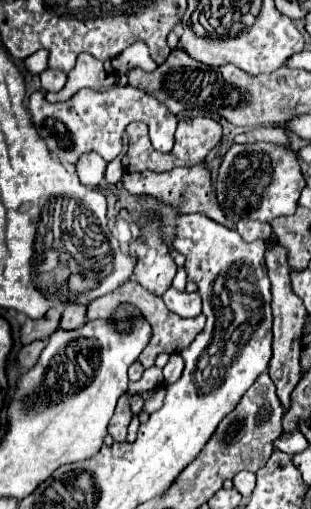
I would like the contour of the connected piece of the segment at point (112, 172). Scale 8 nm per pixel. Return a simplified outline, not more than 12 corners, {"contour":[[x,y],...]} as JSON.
{"contour":[[122,156],[108,164],[106,182],[116,184],[122,178]]}

